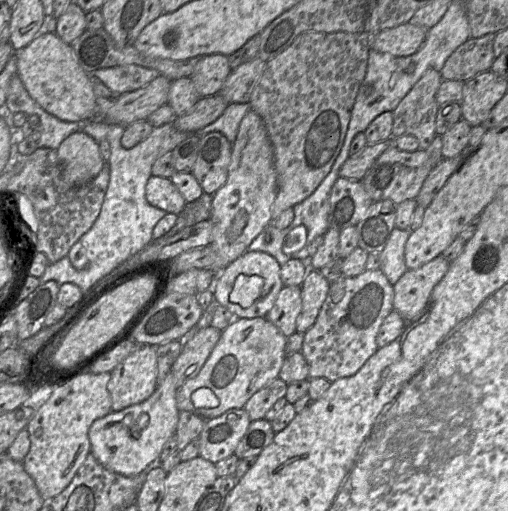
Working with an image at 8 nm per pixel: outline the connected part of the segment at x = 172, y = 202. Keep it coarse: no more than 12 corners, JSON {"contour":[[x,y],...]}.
{"contour":[[151,176],[146,199],[179,215],[187,204],[170,178]]}

